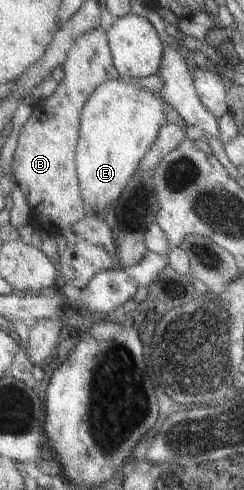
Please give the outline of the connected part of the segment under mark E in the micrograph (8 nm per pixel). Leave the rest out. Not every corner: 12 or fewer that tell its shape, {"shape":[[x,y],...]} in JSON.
{"shape":[[105,81],[77,154],[90,213],[105,216],[166,123],[165,100]]}

